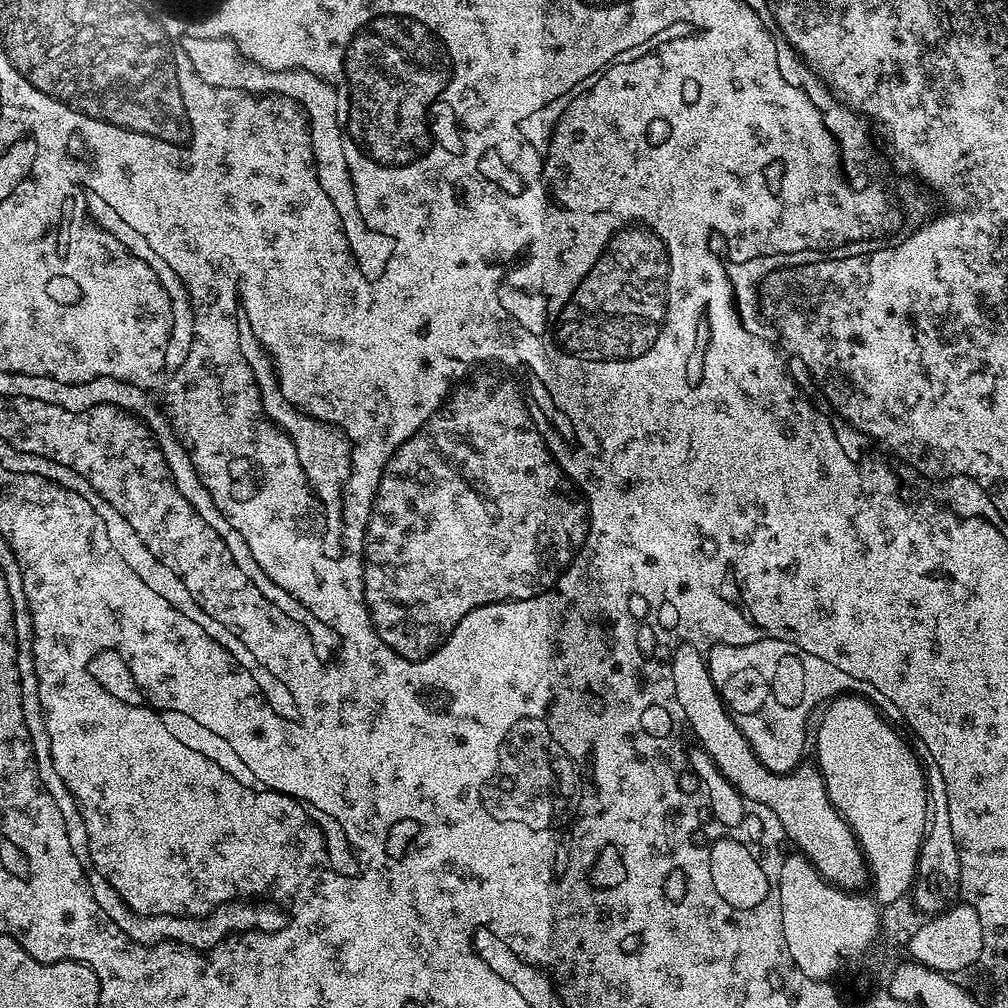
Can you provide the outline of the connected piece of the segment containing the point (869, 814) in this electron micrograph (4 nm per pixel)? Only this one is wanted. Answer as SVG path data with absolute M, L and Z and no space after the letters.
M841 694L829 699L823 712L824 717L821 718L820 725L817 728L815 725L814 728L814 744L816 740L814 763L824 771L824 776L828 776L828 792L832 792L832 800L836 800L836 804L844 808L844 820L852 827L856 841L864 851L864 861L868 864L870 889L872 888L874 899L859 896L855 890L849 890L845 896L840 896L840 886L829 882L820 872L812 872L812 868L808 868L808 860L788 860L788 864L784 864L784 932L788 932L788 944L792 944L792 956L796 956L796 960L800 960L800 968L804 968L804 972L812 972L812 976L828 976L828 972L836 972L836 968L840 968L844 960L852 960L852 956L860 956L860 952L868 948L868 943L872 941L872 932L876 932L876 920L880 917L878 905L884 900L892 900L892 896L900 896L900 892L911 892L912 885L916 883L916 867L920 857L920 847L924 841L924 836L920 832L920 828L924 828L924 780L920 780L920 768L916 768L916 760L908 756L908 748L900 744L900 736L896 736L896 732L888 732L888 728L880 724L880 716L876 716L876 712L868 708L868 699L859 694Z

